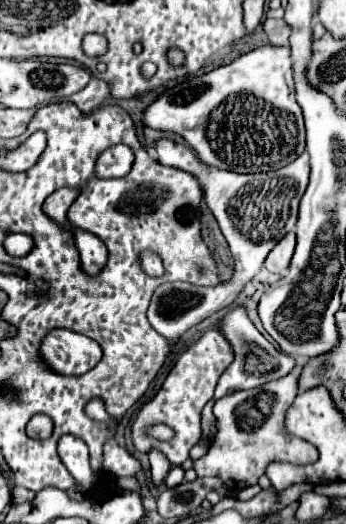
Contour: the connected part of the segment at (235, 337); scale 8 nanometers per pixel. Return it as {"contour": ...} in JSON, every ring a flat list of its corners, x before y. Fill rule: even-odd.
{"contour":[[239,304,231,306,227,310,227,314,221,318,219,332,225,334,225,338,229,338,229,344,233,346,235,360,221,374,221,378,217,382,215,398,209,400,205,404,205,408,213,408,213,402,219,400,225,394,231,394,231,392,237,392,237,390,247,390,247,388,257,388,261,384,267,384,271,380,277,380,277,378,289,374,295,368,295,360,291,356,283,354,283,352,277,352,277,348,273,344,269,344,269,340,255,328,255,324,249,320,245,308,239,306]]}

